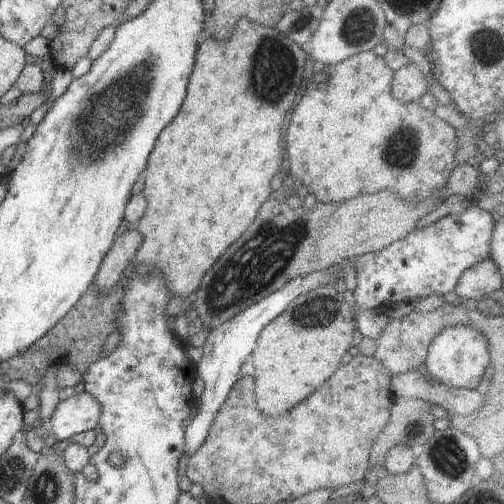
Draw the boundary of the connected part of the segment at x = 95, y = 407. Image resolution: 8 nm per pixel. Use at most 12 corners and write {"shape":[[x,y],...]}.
{"shape":[[85,391],[60,401],[52,442],[98,430],[101,404]]}

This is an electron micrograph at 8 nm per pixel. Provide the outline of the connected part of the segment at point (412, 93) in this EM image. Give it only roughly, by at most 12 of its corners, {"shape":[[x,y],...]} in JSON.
{"shape":[[415,63],[392,73],[391,93],[420,102],[428,82]]}

